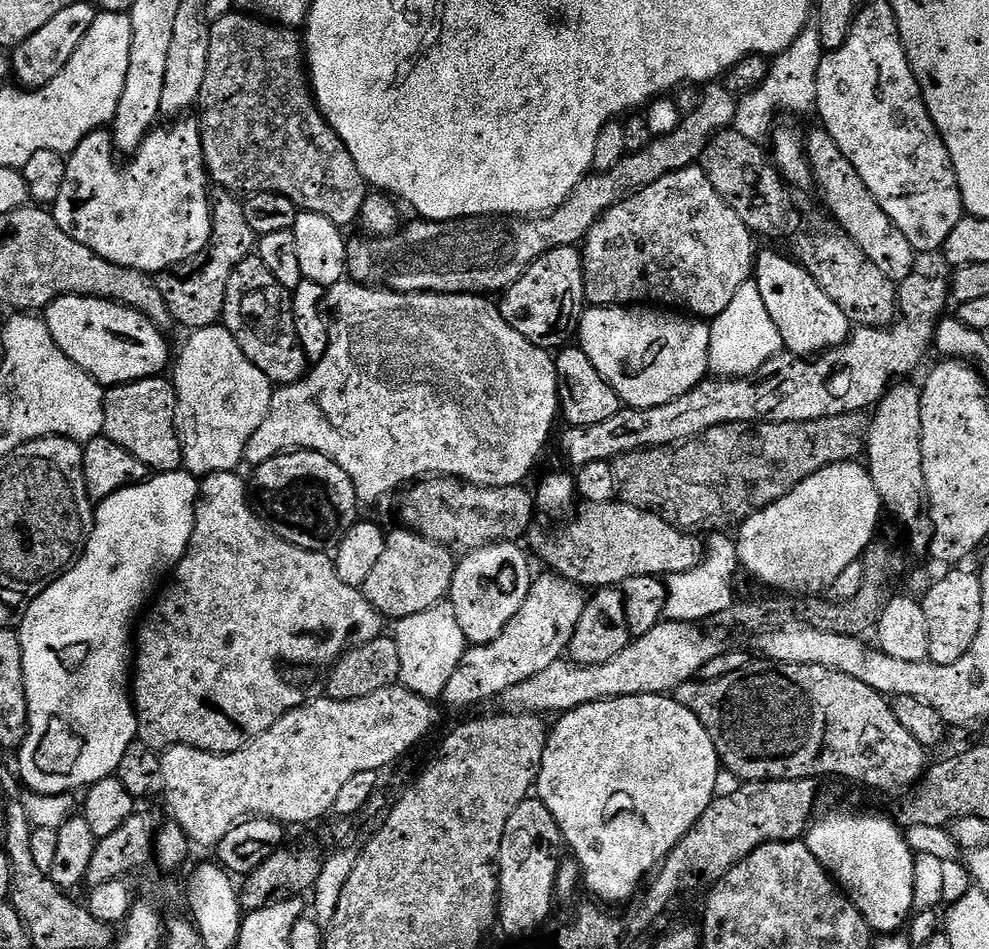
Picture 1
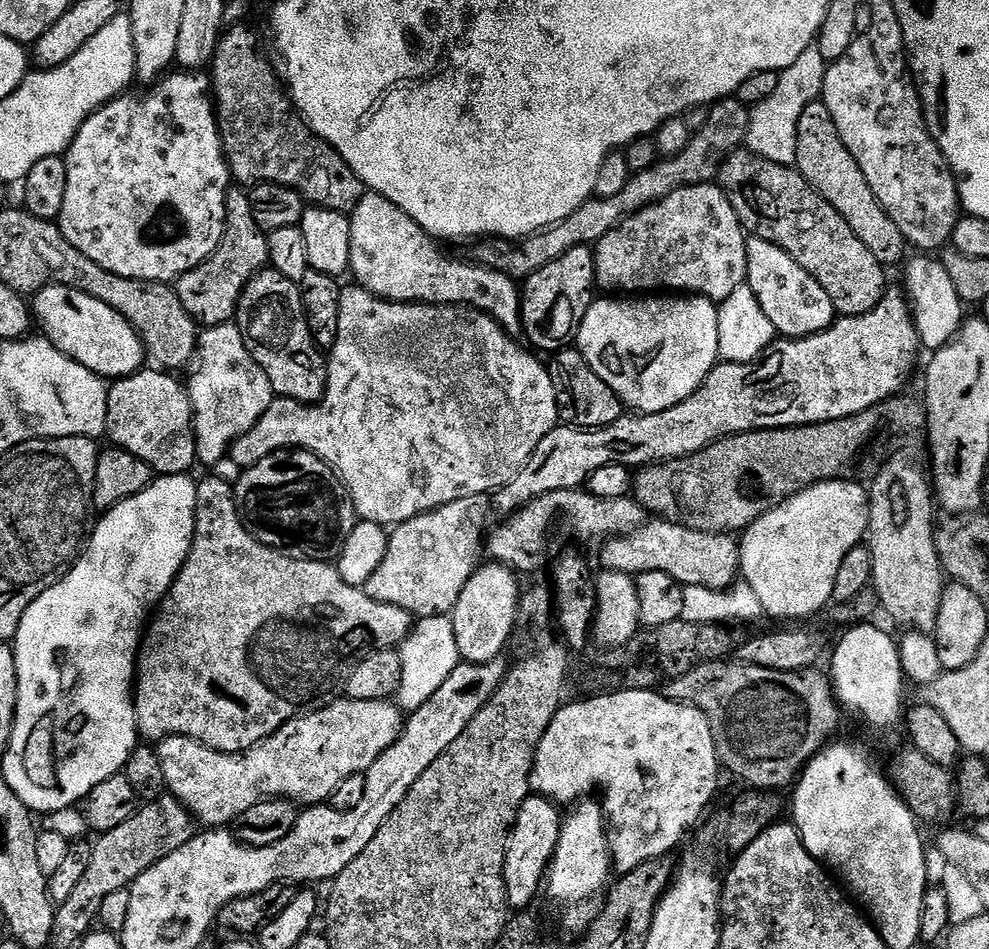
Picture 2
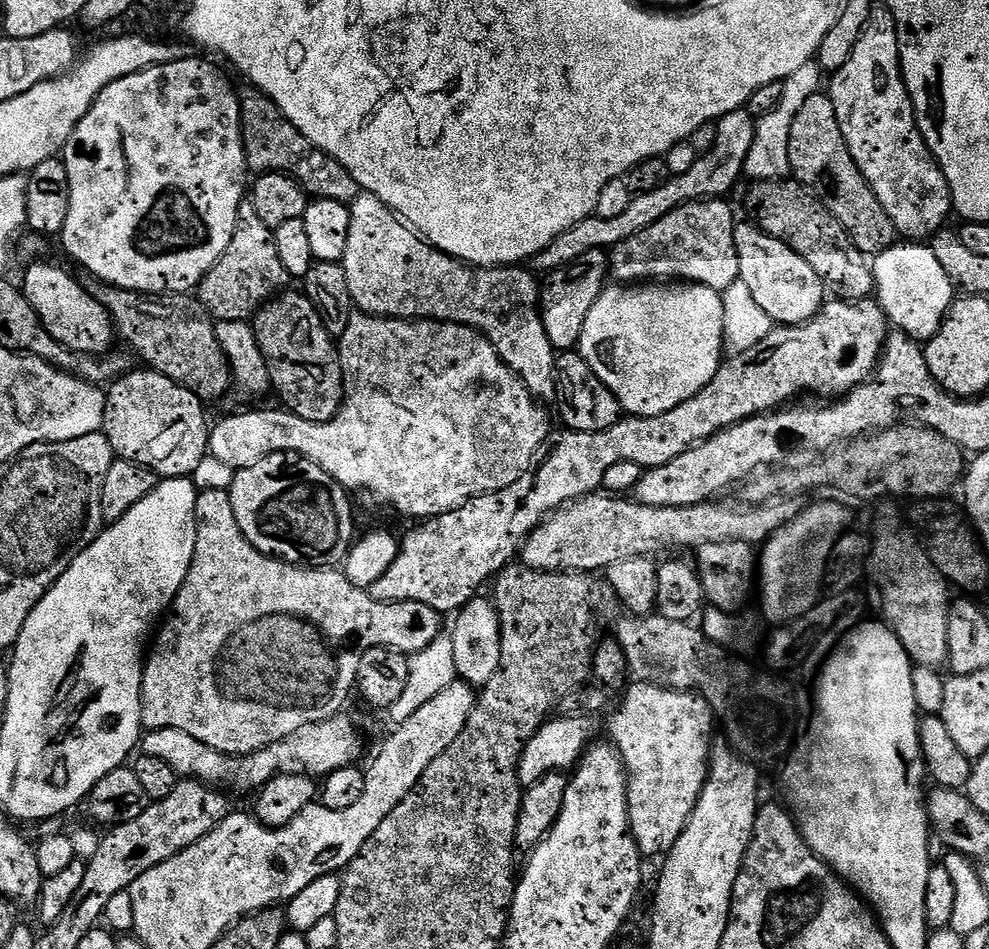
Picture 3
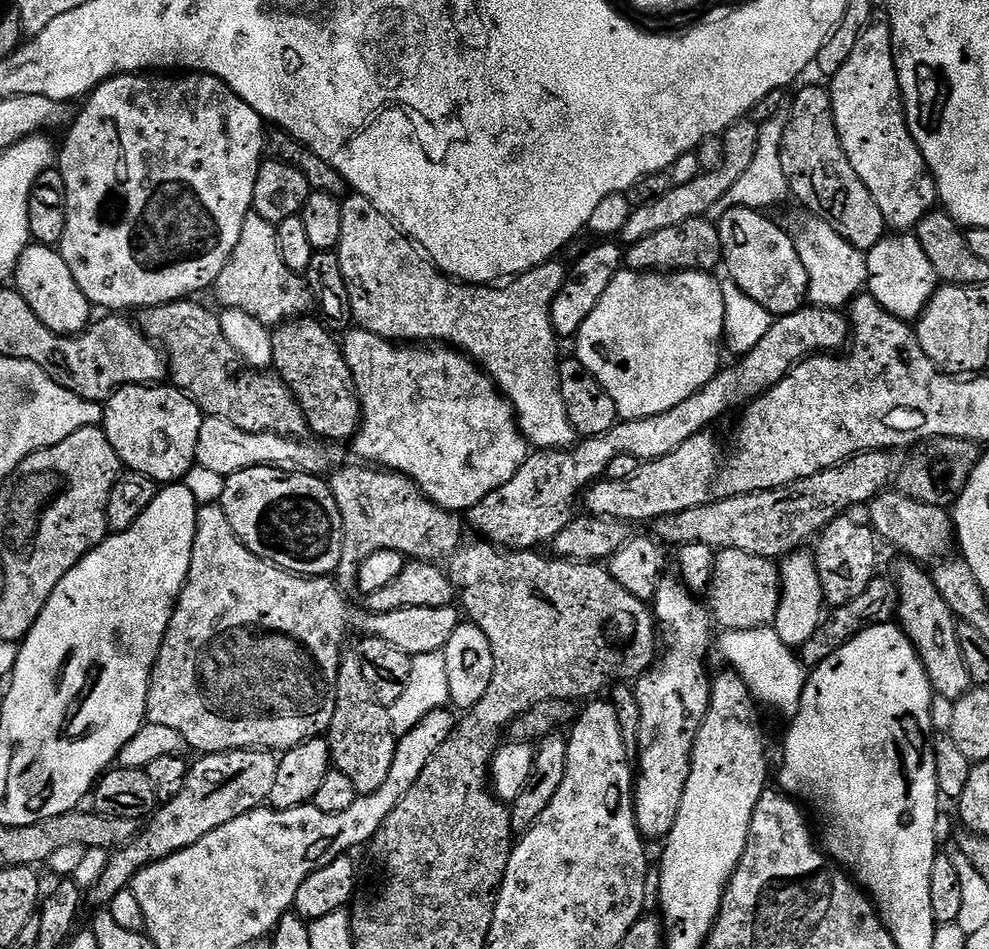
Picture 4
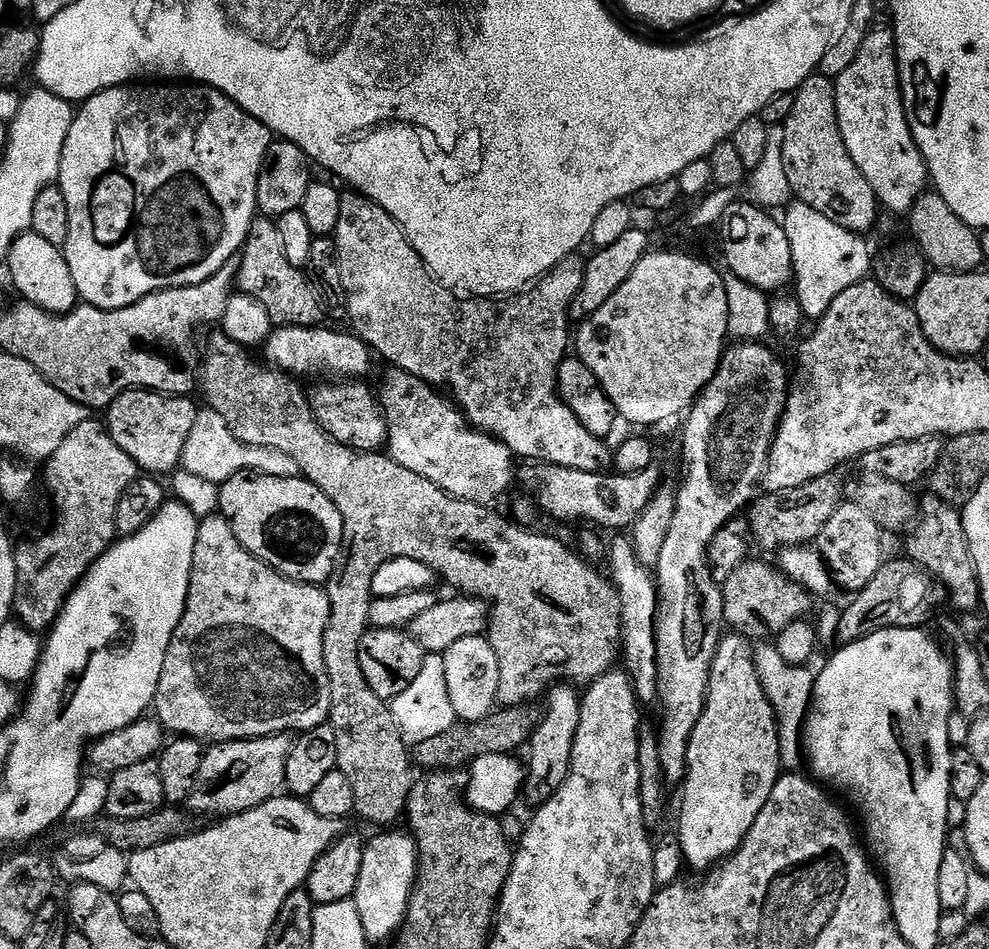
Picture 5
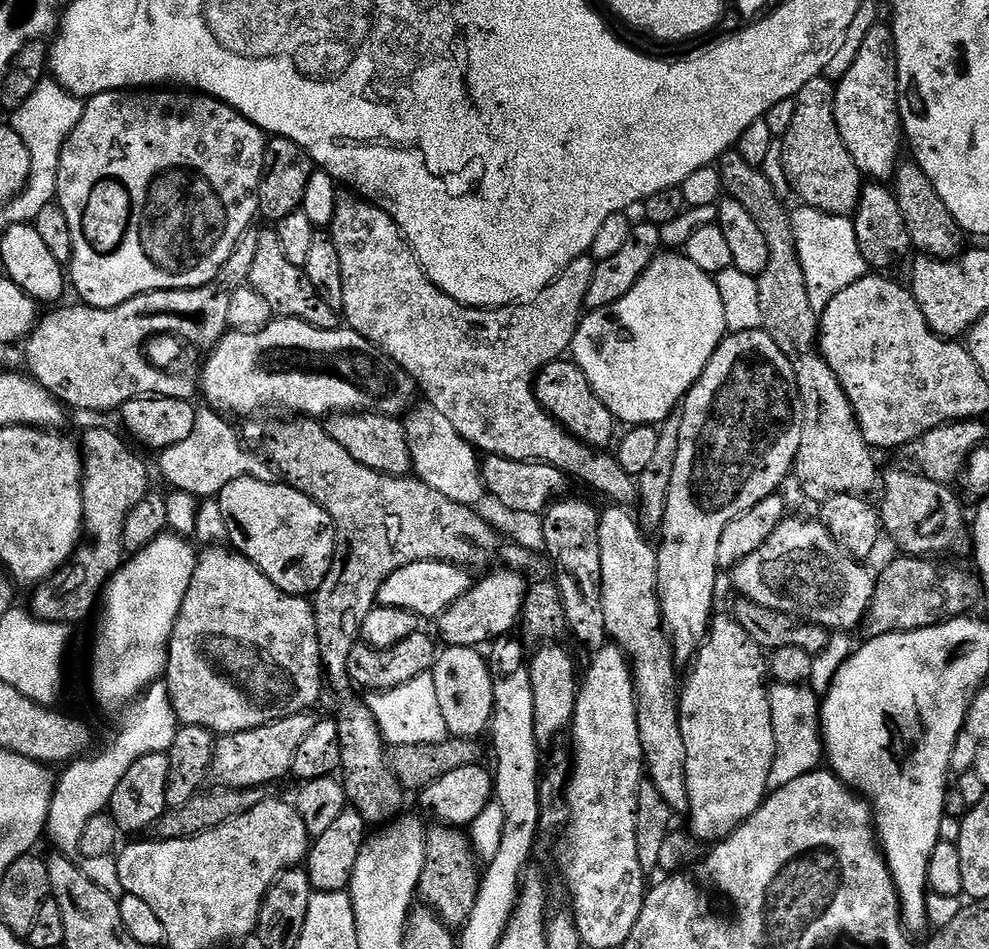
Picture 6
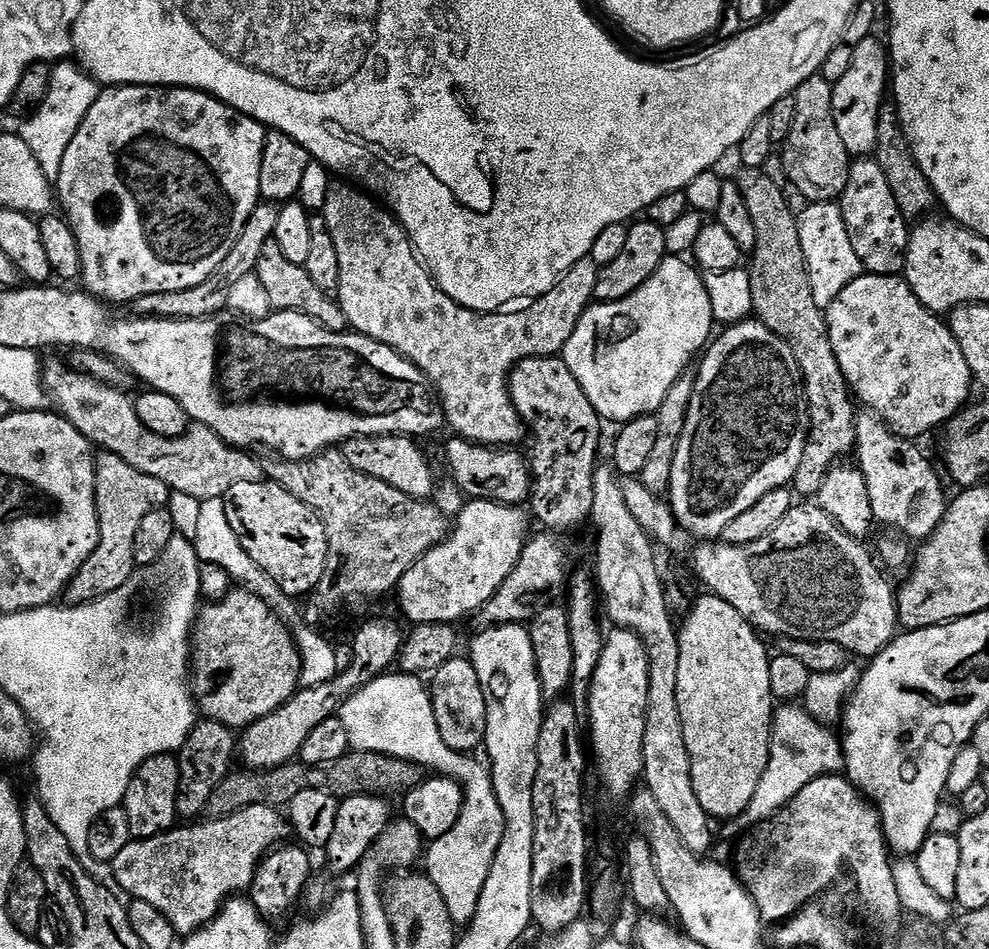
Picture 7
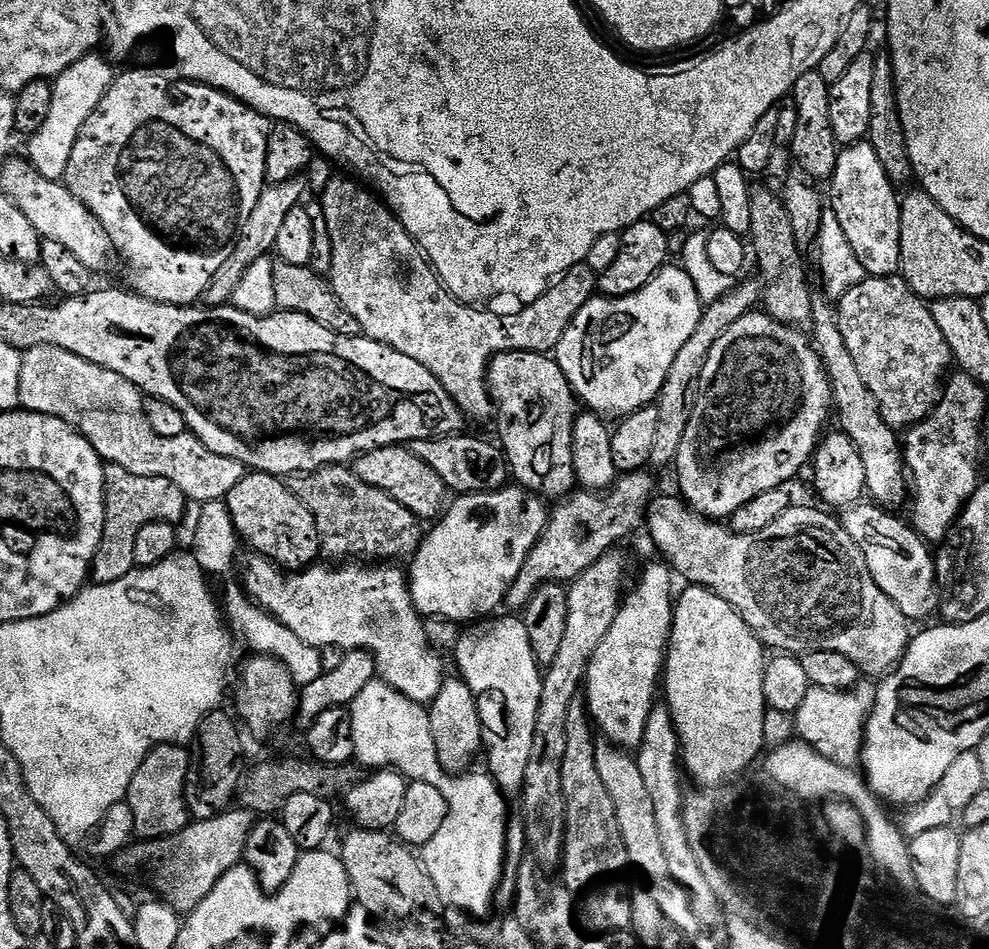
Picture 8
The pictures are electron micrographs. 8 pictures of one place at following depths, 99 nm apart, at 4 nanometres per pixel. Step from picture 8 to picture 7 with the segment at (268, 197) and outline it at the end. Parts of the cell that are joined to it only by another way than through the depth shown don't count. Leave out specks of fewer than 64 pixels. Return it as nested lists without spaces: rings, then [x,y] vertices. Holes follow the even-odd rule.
[[[261,202],[250,214],[238,242],[234,242],[234,250],[226,254],[226,262],[216,273],[206,281],[205,284],[194,286],[190,290],[181,292],[163,292],[162,294],[150,294],[143,296],[141,300],[135,301],[135,315],[143,318],[145,316],[158,316],[161,320],[206,320],[223,313],[228,308],[230,290],[241,278],[253,275],[262,258],[262,250],[266,250],[266,242],[273,240],[274,226],[278,226],[278,214],[280,208],[277,205]]]

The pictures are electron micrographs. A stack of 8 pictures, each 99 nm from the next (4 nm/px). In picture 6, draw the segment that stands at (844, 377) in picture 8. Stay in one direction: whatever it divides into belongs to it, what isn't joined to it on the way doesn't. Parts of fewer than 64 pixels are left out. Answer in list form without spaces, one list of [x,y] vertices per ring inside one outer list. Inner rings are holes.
[[[892,468],[882,476],[884,493],[880,496],[878,511],[887,539],[889,536],[906,556],[928,558],[940,554],[936,552],[957,552],[960,556],[968,552],[969,555],[970,528],[967,523],[964,525],[961,497],[955,491],[952,493],[949,485],[930,482],[930,478],[921,476],[919,472],[904,468]]]

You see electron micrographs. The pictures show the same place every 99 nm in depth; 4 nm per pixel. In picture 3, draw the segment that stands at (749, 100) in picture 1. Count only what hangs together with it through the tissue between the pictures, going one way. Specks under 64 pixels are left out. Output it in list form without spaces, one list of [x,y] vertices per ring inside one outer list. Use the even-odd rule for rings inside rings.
[[[813,62],[806,66],[798,66],[794,74],[790,74],[782,81],[782,99],[778,106],[770,110],[770,114],[759,117],[756,122],[754,134],[754,146],[750,146],[750,154],[744,163],[743,175],[749,176],[749,181],[757,180],[783,180],[792,176],[790,166],[790,126],[794,126],[794,118],[798,110],[802,110],[806,98],[810,98],[815,92],[821,91],[822,83],[826,80],[825,73],[819,63]]]

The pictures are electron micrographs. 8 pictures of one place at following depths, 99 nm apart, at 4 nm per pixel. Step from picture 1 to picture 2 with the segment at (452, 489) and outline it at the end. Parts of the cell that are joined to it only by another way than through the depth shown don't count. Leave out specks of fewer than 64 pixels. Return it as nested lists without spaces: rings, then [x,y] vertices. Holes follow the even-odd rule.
[[[571,488],[542,494],[531,500],[529,504],[523,504],[518,511],[501,519],[499,523],[487,533],[487,555],[495,563],[511,568],[517,574],[523,574],[523,572],[536,572],[547,562],[548,547],[552,544],[552,531],[559,524],[572,528],[573,534],[580,540],[604,542],[613,536],[627,534],[641,528],[646,523],[646,513],[635,498],[623,496],[603,500],[594,498],[594,494],[586,490]]]

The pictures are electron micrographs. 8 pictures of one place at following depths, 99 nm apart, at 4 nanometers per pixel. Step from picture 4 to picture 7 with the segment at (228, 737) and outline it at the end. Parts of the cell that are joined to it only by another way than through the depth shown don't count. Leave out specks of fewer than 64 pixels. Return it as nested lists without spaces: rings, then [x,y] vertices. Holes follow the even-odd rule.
[[[237,587],[235,591],[226,593],[217,604],[205,603],[198,613],[198,619],[194,625],[194,643],[190,648],[190,683],[199,711],[207,719],[222,722],[227,728],[233,730],[243,730],[249,728],[254,722],[258,722],[258,718],[266,718],[266,714],[274,714],[274,710],[281,708],[298,691],[301,687],[301,657],[290,630],[279,620],[274,610],[268,605],[268,602],[256,597],[242,587]]]

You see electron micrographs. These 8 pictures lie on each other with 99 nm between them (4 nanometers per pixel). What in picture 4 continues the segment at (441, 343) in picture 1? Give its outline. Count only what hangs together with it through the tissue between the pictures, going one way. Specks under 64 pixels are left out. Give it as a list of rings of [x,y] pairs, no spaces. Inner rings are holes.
[[[359,326],[353,327],[344,338],[342,351],[356,387],[356,397],[362,402],[360,431],[356,433],[350,444],[350,447],[361,456],[357,456],[361,461],[372,466],[379,466],[384,470],[391,470],[401,476],[407,476],[417,488],[426,493],[427,499],[440,508],[448,509],[453,514],[463,513],[476,504],[482,503],[491,492],[498,490],[503,484],[510,482],[510,478],[514,478],[514,474],[518,474],[518,470],[530,455],[530,445],[525,440],[524,433],[520,431],[516,411],[479,364],[475,364],[464,353],[456,351],[451,346],[397,346],[393,341],[370,334],[365,328]],[[207,417],[198,434],[196,464],[212,470],[215,474],[228,477],[243,468],[277,468],[283,472],[323,473],[328,460],[320,448],[307,444],[307,439],[280,436],[277,432],[247,432],[238,430],[222,418]]]

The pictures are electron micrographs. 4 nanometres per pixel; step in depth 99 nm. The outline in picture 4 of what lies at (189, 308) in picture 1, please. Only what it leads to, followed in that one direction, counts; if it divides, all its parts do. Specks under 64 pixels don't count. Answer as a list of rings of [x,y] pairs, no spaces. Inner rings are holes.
[[[248,213],[242,222],[242,234],[238,246],[230,254],[222,274],[218,274],[214,285],[216,300],[221,309],[242,310],[258,322],[269,326],[286,324],[290,320],[304,318],[313,311],[312,291],[308,289],[305,277],[290,270],[280,253],[280,243],[276,237],[277,225],[266,222],[258,213]]]

